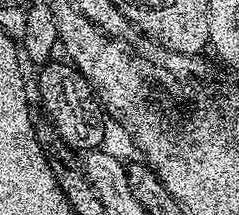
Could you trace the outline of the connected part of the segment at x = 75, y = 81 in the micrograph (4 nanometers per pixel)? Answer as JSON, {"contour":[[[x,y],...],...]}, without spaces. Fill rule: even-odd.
{"contour":[[[53,60],[40,69],[42,71],[37,80],[39,98],[46,112],[50,115],[48,116],[50,121],[68,146],[74,148],[77,152],[94,151],[102,145],[100,143],[105,136],[106,117],[104,109],[99,107],[87,79],[70,63],[62,63]]]}

